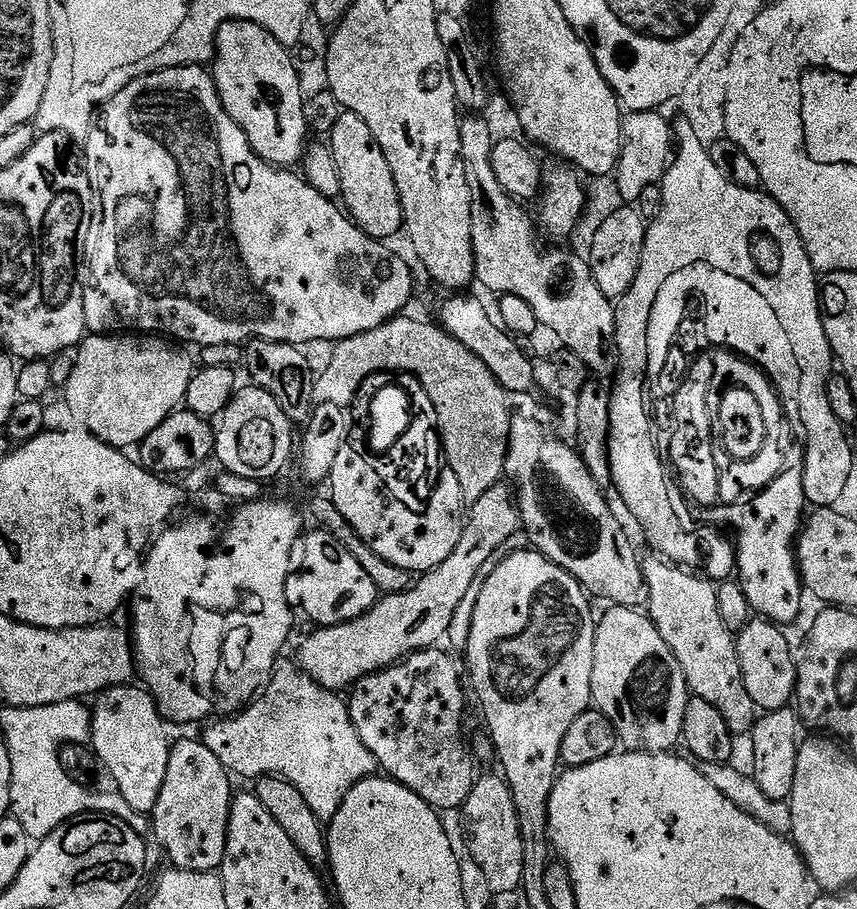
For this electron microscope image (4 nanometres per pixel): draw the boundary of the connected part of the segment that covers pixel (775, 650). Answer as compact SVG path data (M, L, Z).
M752 618L736 636L736 653L746 682L746 694L754 698L761 713L787 708L796 694L797 657L792 656L792 648L784 637L785 629L771 620Z

